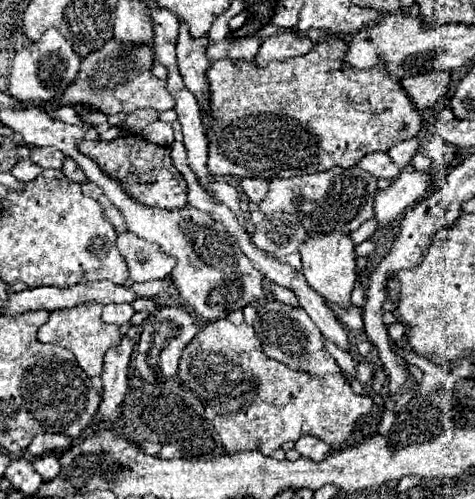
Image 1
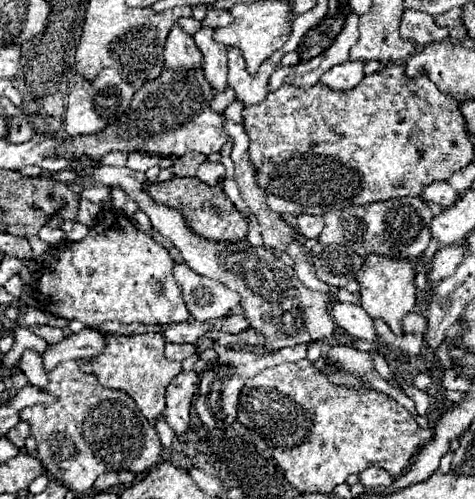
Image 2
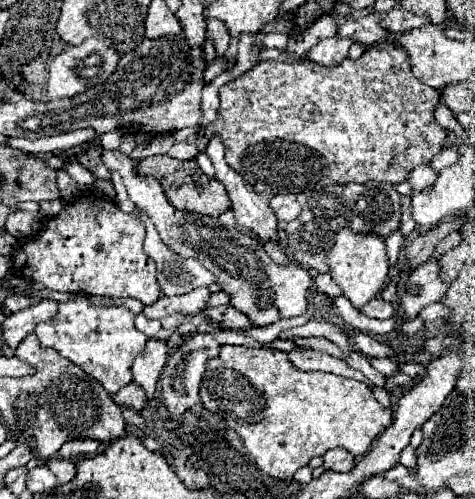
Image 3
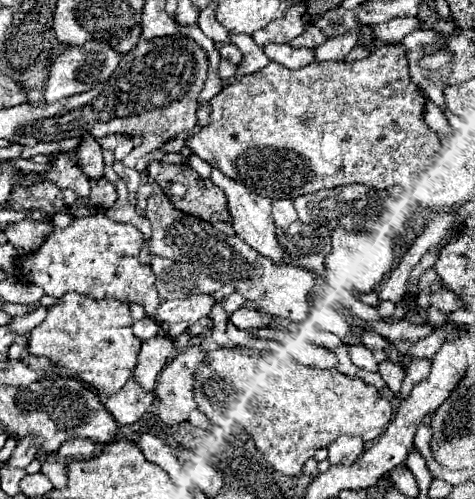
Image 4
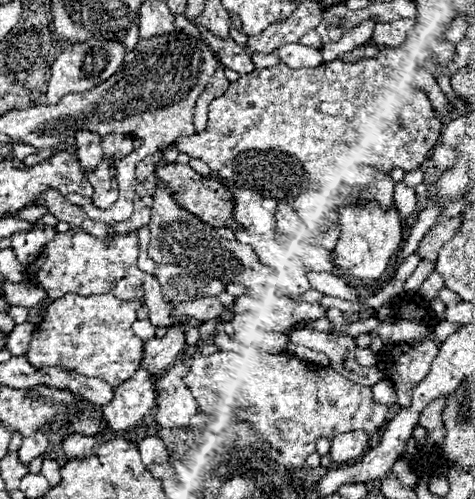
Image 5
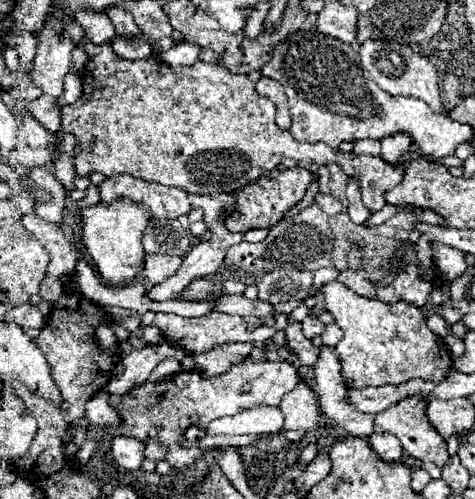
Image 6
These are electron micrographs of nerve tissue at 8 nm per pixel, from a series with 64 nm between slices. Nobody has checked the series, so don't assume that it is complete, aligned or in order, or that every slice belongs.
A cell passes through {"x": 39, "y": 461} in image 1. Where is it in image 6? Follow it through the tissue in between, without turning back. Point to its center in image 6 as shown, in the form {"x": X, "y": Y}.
{"x": 420, "y": 479}

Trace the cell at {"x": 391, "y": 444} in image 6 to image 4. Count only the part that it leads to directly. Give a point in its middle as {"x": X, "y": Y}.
{"x": 79, "y": 448}

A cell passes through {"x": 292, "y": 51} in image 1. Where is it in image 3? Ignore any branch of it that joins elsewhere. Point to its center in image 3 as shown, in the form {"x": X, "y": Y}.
{"x": 333, "y": 51}

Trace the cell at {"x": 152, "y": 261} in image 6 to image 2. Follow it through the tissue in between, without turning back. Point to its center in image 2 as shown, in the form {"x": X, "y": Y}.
{"x": 274, "y": 300}

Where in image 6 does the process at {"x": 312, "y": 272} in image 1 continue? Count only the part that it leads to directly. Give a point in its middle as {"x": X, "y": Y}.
{"x": 111, "y": 233}

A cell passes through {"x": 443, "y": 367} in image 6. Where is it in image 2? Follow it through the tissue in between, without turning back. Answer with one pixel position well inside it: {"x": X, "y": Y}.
{"x": 135, "y": 364}

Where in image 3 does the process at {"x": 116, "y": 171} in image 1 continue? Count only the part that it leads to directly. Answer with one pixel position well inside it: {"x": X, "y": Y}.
{"x": 189, "y": 190}

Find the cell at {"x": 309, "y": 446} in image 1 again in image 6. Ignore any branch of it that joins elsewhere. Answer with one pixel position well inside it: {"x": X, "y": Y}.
{"x": 128, "y": 453}

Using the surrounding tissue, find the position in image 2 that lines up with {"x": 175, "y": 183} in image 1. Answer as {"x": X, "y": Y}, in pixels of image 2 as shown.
{"x": 231, "y": 221}

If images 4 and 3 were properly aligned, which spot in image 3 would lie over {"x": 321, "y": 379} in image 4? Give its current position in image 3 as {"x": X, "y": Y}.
{"x": 317, "y": 385}

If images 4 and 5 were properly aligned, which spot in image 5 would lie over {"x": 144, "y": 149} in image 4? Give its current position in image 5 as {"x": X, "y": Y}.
{"x": 144, "y": 151}

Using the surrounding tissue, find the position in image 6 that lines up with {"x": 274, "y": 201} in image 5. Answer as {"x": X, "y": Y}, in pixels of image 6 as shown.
{"x": 208, "y": 200}

